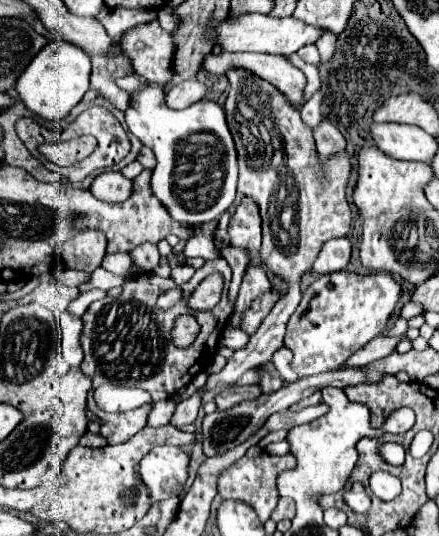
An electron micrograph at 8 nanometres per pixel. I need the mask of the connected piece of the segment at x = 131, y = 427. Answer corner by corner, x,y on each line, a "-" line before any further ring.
93,392
87,396
89,410
101,420
101,436
107,440
107,444
123,444
131,440
139,430
147,426
147,412
151,412
151,404
145,404
131,412
119,412
119,414
107,414
97,408
93,400

